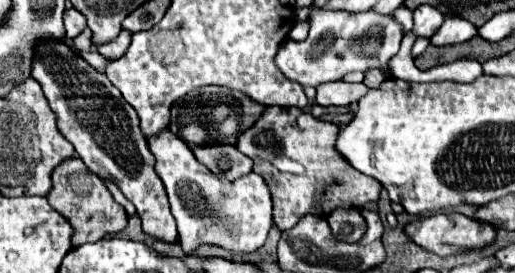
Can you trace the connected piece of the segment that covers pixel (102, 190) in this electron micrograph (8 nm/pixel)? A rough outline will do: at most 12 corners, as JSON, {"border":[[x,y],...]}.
{"border":[[79,157],[53,169],[47,201],[73,247],[127,227],[125,209]]}

